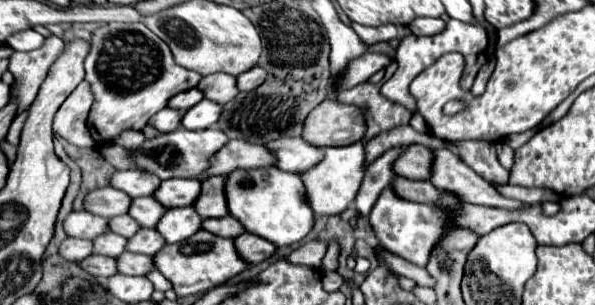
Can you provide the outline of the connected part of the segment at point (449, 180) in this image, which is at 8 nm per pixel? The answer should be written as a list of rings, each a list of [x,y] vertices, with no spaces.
[[[434,150],[434,174],[430,182],[434,182],[436,188],[441,191],[452,192],[462,200],[470,204],[482,204],[482,206],[494,206],[494,208],[508,208],[518,210],[524,204],[514,202],[510,198],[504,198],[498,194],[498,190],[486,182],[482,176],[478,176],[462,158],[450,150]]]

